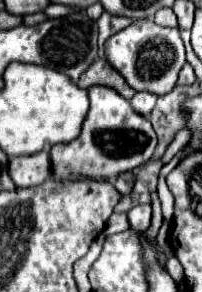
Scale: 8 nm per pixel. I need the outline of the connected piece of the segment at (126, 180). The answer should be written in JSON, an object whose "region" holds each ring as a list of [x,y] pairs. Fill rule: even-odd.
{"region":[[[124,172],[114,180],[114,186],[120,194],[128,194],[134,188],[134,174],[132,172]]]}

